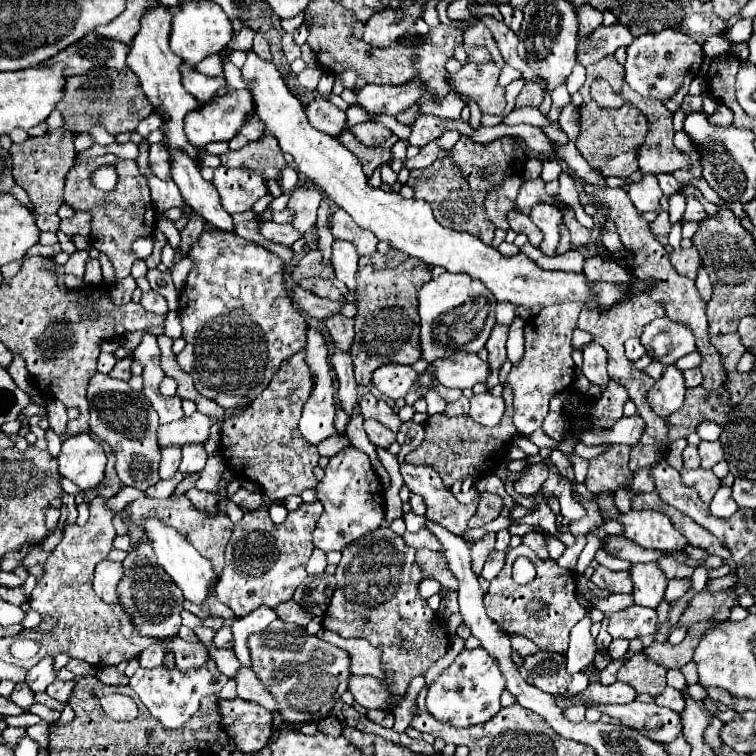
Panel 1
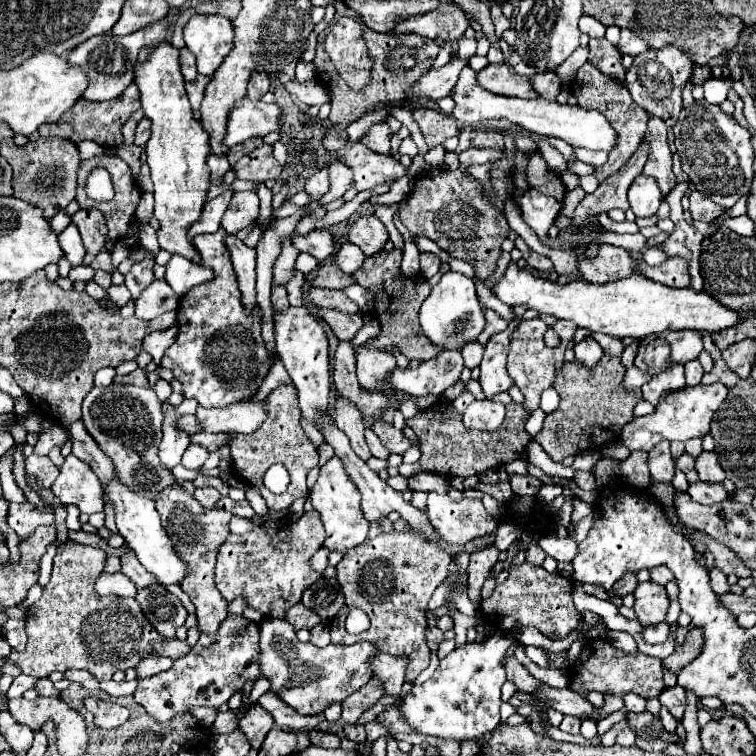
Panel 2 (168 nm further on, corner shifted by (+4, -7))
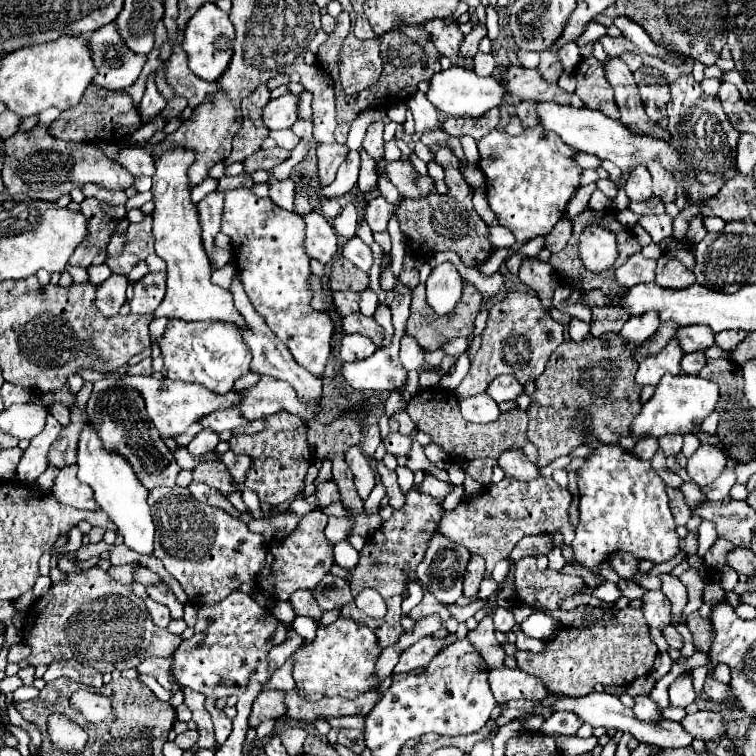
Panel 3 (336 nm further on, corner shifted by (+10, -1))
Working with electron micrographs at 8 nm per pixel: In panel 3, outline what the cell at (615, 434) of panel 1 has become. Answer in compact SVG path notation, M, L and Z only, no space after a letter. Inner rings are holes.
M667 373L659 381L655 395L643 405L641 413L633 419L631 435L633 435L633 439L639 439L643 435L661 437L661 435L667 435L667 433L685 435L693 429L695 419L703 421L715 409L717 399L719 399L717 383L703 379L699 375L671 375L671 373Z

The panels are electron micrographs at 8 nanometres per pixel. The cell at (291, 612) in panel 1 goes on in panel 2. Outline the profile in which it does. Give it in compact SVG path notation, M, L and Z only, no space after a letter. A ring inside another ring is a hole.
M301 603L293 605L293 607L285 613L285 619L287 619L287 623L293 625L295 631L299 631L299 629L313 629L315 625L321 623L319 615L315 615L313 611L305 609Z

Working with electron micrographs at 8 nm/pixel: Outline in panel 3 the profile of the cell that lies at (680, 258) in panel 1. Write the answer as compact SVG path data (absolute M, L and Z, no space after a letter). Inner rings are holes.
M663 255L657 261L657 285L665 287L665 289L687 289L689 285L695 283L695 275L681 265L677 259Z

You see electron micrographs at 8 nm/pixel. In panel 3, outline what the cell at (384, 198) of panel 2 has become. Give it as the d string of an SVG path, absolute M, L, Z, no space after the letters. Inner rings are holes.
M363 148L360 150L362 162L357 187L360 193L365 195L370 189L372 190L376 187L378 176L375 172L375 161L367 155Z

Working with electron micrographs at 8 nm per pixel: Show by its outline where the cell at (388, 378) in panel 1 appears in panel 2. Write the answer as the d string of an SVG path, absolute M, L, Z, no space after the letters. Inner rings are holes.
M363 345L355 347L355 355L357 355L357 379L361 387L365 391L379 391L393 395L391 387L387 387L383 379L387 379L387 371L391 371L391 367L397 367L395 357L387 351L379 351Z

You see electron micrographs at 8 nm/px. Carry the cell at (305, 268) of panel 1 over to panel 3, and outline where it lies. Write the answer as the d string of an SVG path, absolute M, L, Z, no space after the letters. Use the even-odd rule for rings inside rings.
M335 261L331 275L329 275L329 285L333 291L365 291L369 289L369 275L363 273L361 269L347 265L345 261Z

